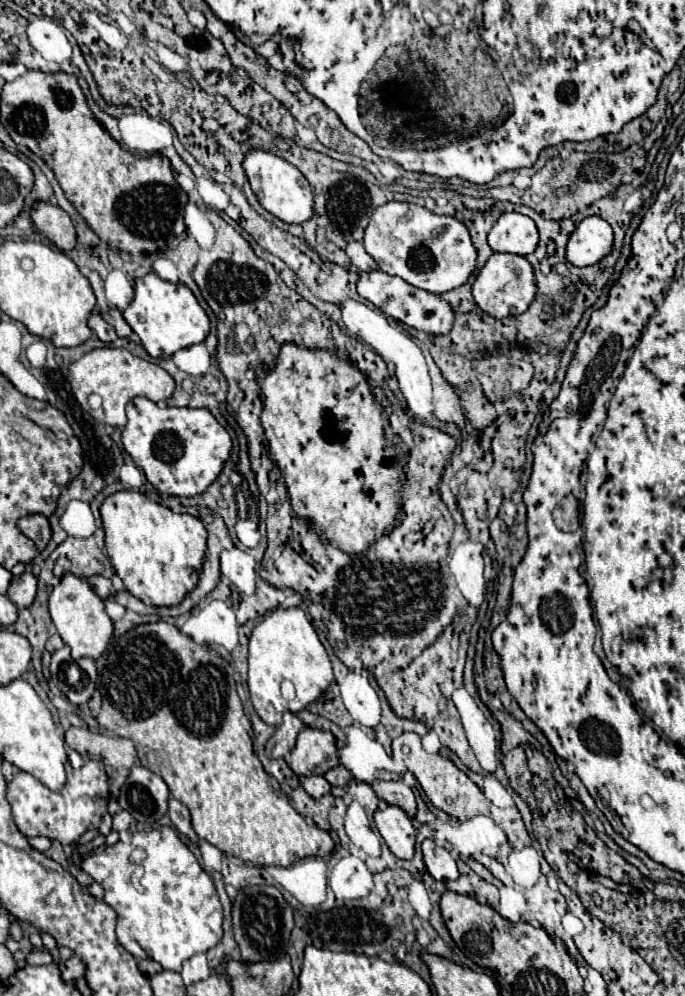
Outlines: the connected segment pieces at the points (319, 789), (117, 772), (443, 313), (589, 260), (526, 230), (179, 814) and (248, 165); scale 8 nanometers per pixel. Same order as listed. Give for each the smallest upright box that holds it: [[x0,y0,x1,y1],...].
[[301,775,331,799],[65,727,137,795],[357,271,455,335],[567,217,613,267],[489,213,539,255],[169,799,199,843],[243,149,313,223]]

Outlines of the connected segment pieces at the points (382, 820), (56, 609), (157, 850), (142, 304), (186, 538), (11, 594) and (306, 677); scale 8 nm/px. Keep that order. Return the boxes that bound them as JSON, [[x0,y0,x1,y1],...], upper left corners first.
[[373,805,417,859],[49,575,113,659],[81,827,223,973],[123,273,209,359],[101,491,207,607],[7,573,37,609],[249,609,333,725]]

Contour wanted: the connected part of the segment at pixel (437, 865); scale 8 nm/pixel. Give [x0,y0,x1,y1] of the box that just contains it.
[423,839,459,881]

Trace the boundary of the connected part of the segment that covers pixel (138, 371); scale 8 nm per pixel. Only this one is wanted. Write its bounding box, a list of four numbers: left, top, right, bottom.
[69,347,175,429]

